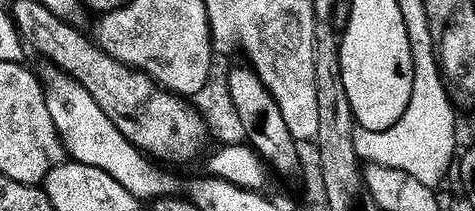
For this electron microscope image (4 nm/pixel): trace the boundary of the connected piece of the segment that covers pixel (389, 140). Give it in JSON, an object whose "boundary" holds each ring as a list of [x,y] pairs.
{"boundary":[[[410,19],[407,24],[409,45],[413,51],[413,89],[407,110],[403,110],[400,118],[387,130],[358,131],[355,141],[357,155],[362,161],[378,164],[380,160],[407,160],[411,175],[425,186],[436,189],[455,160],[453,147],[457,144],[457,120],[453,117],[453,104],[449,101],[450,89],[435,55],[435,32],[433,36],[429,29],[430,21],[425,20]]]}

